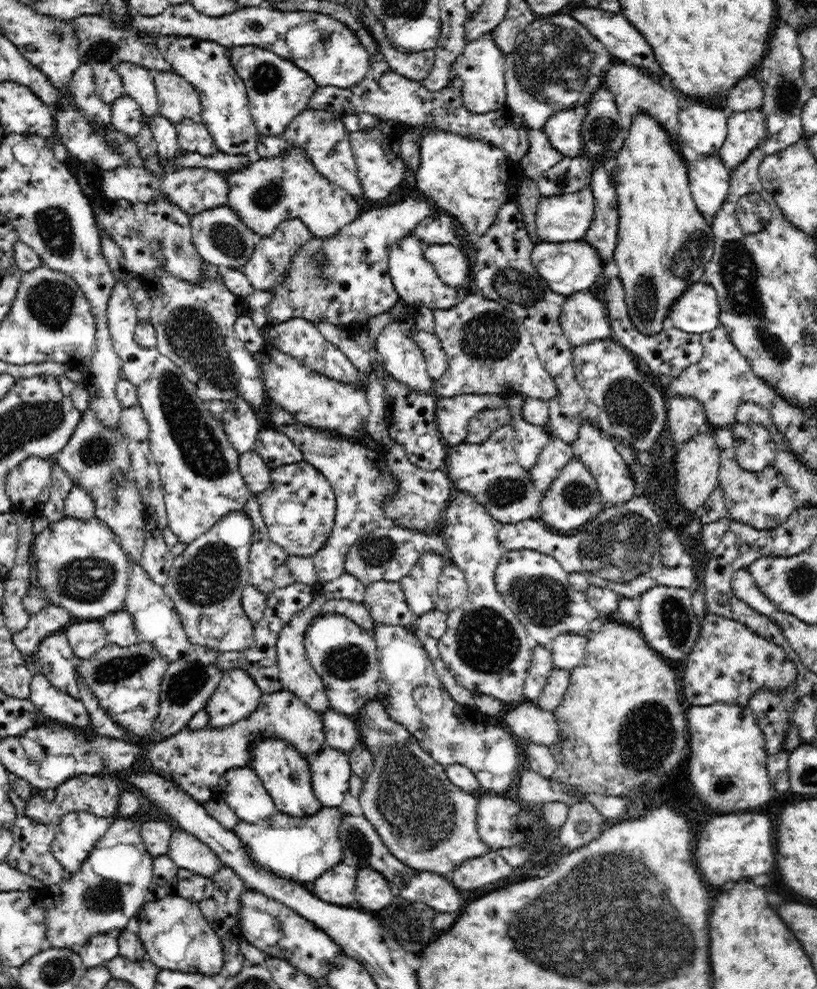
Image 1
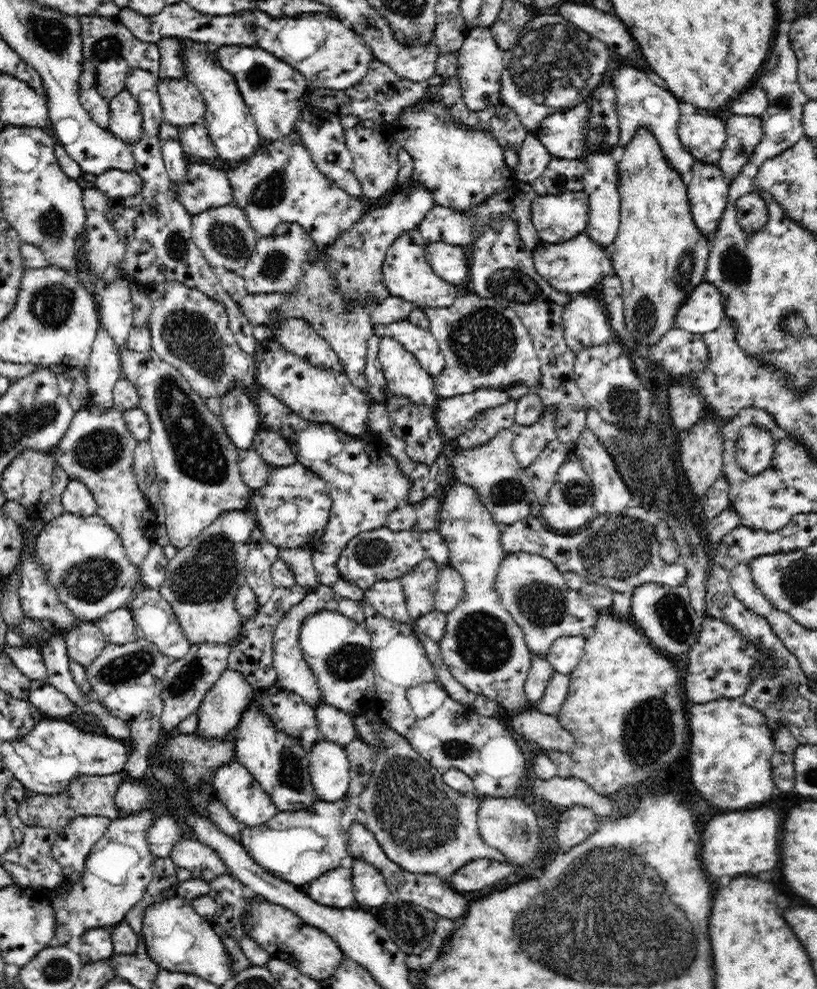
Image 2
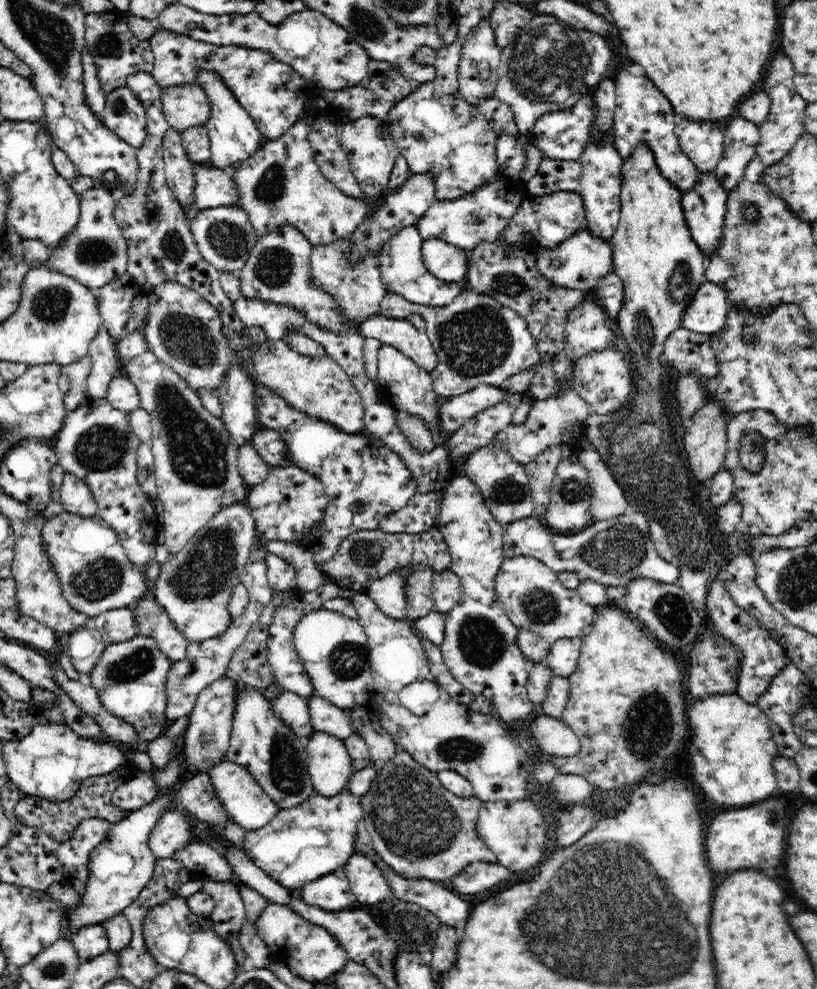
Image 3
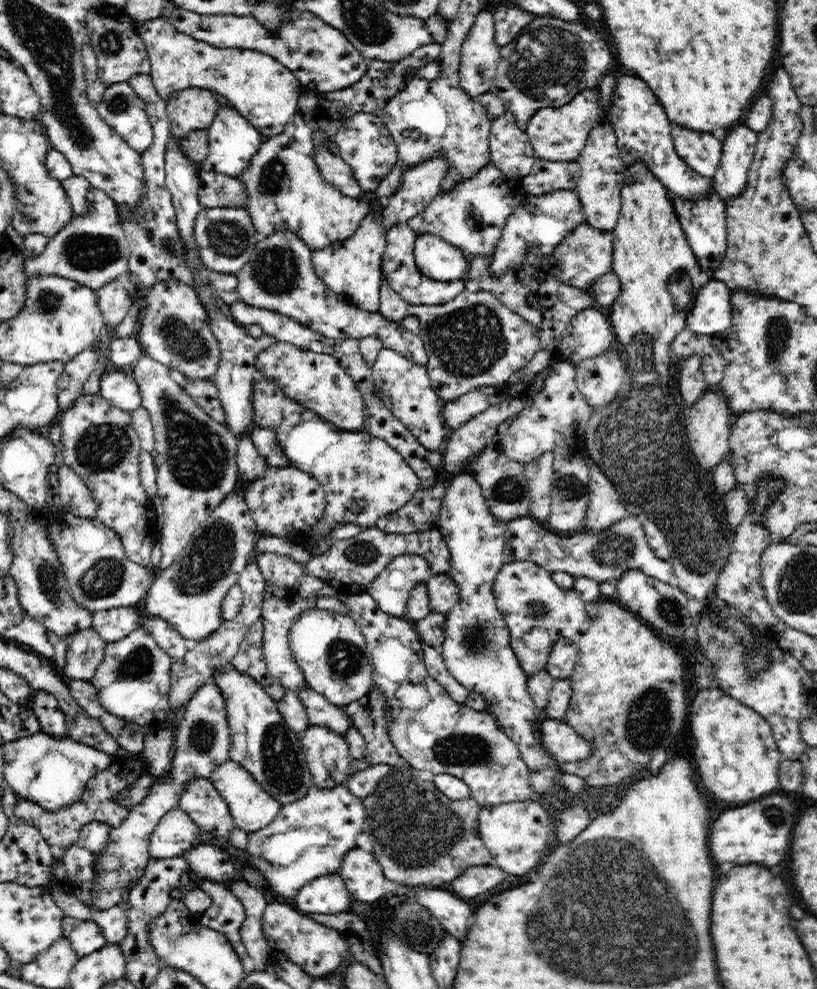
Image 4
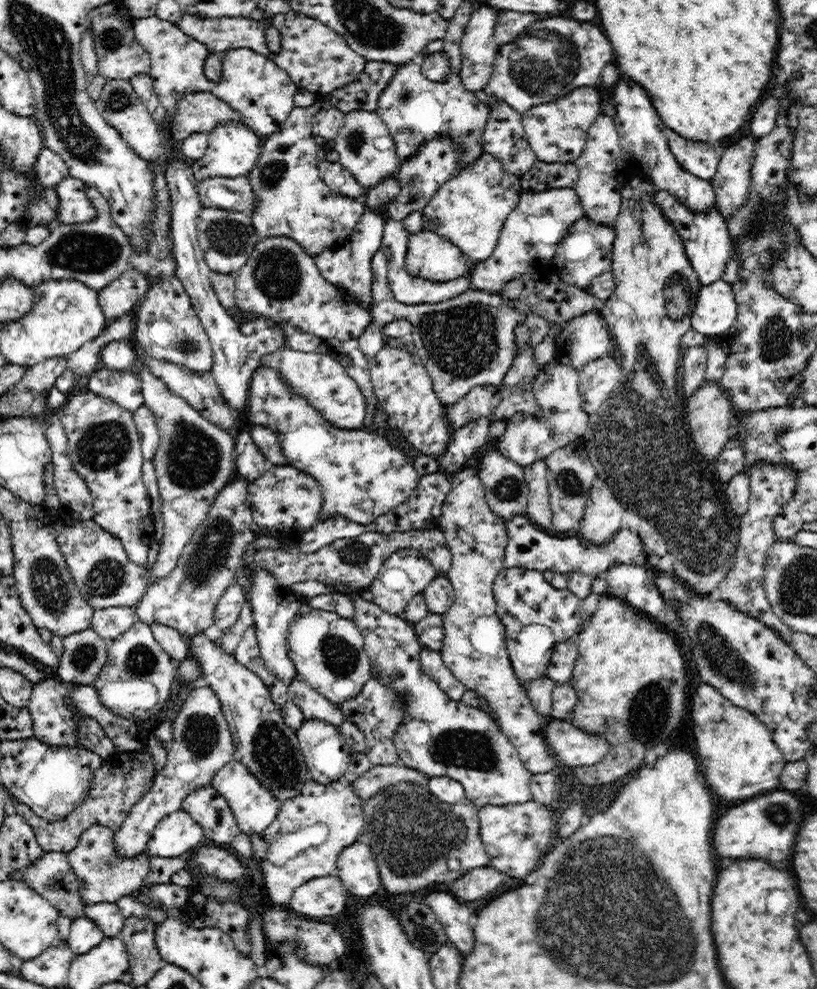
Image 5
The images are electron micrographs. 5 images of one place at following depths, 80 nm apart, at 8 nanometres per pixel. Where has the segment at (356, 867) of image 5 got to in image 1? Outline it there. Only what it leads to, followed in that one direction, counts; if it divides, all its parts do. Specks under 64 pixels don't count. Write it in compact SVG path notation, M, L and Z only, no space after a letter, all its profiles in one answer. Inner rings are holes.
M370 868L357 869L355 902L368 910L380 910L394 895L383 874Z

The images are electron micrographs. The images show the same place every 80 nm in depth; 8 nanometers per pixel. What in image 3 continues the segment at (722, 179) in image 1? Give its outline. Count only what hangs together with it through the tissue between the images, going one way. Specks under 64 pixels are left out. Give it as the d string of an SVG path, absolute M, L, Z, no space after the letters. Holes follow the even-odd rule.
M699 172L696 186L682 194L681 205L685 214L686 225L690 229L692 239L697 242L698 248L705 254L707 260L710 259L712 252L720 246L720 241L722 241L727 202L728 192L724 190L715 173Z

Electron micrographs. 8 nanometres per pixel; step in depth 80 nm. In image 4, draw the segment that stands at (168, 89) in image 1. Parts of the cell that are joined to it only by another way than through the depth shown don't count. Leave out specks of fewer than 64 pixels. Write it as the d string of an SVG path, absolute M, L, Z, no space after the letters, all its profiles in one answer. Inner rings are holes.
M198 87L175 93L167 102L172 137L181 140L194 130L207 130L219 113L220 97Z

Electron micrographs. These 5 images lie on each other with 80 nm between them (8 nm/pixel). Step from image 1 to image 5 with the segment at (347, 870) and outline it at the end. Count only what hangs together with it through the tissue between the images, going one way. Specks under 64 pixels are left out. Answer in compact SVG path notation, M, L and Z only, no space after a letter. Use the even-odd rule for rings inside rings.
M332 874L313 878L296 888L285 905L292 913L302 917L321 918L340 914L346 906L347 888Z

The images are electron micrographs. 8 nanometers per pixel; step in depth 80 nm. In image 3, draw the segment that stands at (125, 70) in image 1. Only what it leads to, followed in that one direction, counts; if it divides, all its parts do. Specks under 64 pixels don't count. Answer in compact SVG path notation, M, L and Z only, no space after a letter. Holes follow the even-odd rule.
M142 71L131 74L125 85L142 102L147 119L146 142L136 152L139 170L135 189L130 197L119 196L118 208L114 209L114 218L127 241L127 272L147 292L158 284L168 282L180 283L195 290L218 311L224 327L246 337L248 327L236 314L233 301L223 292L218 277L219 270L202 258L194 243L190 222L167 184L162 143L170 127L163 112L161 89L151 73Z

